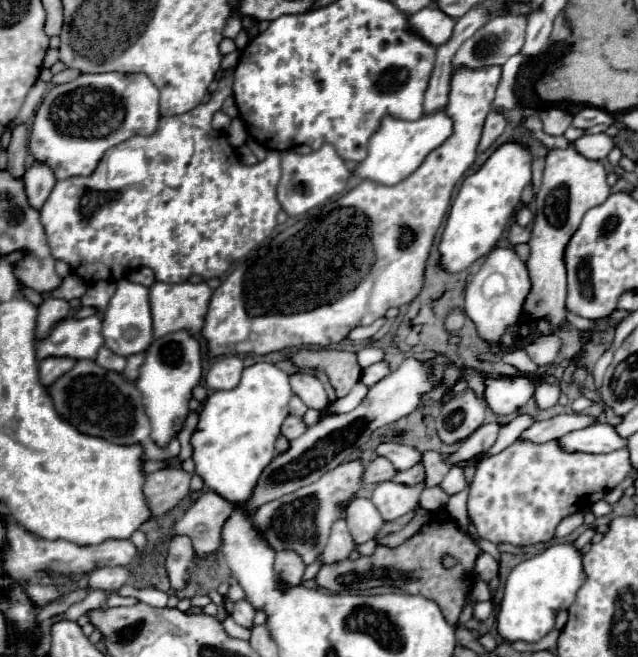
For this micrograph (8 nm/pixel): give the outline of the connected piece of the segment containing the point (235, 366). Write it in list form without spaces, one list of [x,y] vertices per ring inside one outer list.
[[[237,355],[221,357],[209,369],[209,373],[205,377],[205,383],[207,383],[207,387],[211,391],[217,391],[217,389],[233,389],[233,387],[239,385],[239,379],[241,379],[243,369],[245,369],[245,365],[243,365],[243,361]]]

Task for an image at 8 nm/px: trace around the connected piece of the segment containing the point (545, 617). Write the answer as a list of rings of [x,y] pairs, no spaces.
[[[557,543],[539,555],[521,561],[509,575],[497,613],[497,629],[505,641],[539,641],[553,627],[559,611],[575,601],[577,589],[585,583],[583,553],[575,543]]]

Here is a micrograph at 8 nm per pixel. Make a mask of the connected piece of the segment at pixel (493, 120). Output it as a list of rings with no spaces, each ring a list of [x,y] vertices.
[[[491,111],[491,113],[487,115],[485,127],[483,127],[483,135],[481,135],[481,143],[479,143],[479,153],[487,151],[487,149],[501,137],[505,125],[507,125],[507,121],[505,121],[503,115],[499,115],[499,113],[495,113],[495,111]]]

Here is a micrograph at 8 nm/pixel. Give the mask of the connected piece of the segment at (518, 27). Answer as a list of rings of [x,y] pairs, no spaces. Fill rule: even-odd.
[[[525,15],[493,17],[483,25],[453,57],[453,69],[503,65],[511,55],[519,53],[525,43]]]

